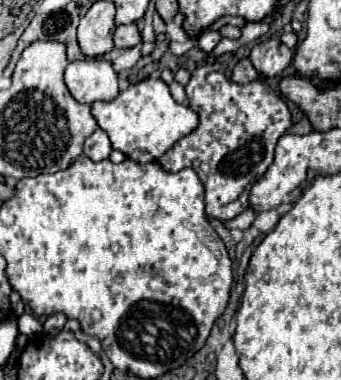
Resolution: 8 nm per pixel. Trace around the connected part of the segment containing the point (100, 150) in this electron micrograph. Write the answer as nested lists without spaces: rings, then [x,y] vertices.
[[[97,128],[97,130],[85,140],[85,146],[83,146],[85,156],[89,156],[89,158],[95,160],[95,162],[109,158],[111,150],[113,150],[113,148],[111,148],[111,140],[109,140],[107,132],[101,130],[101,128]]]

